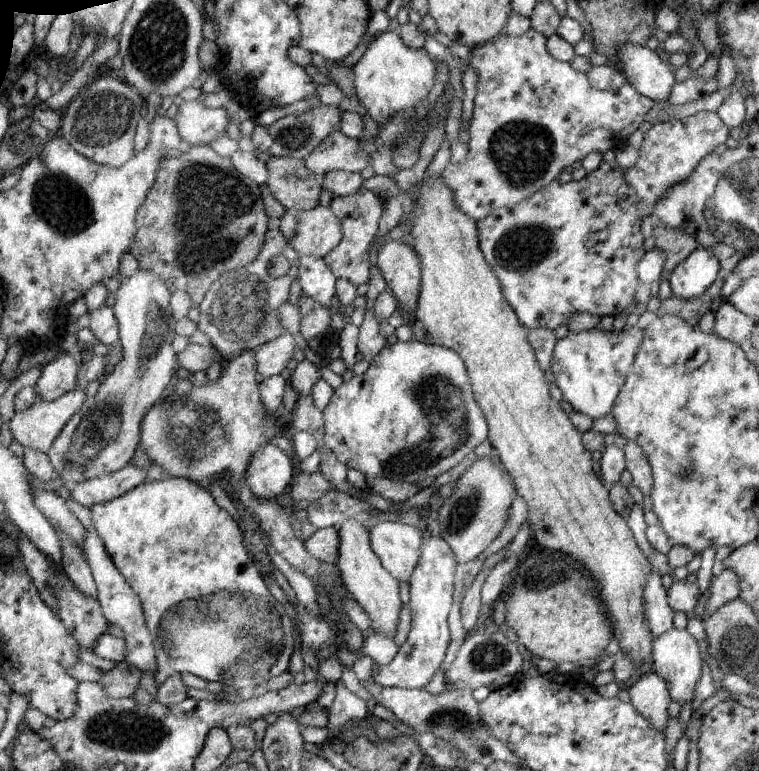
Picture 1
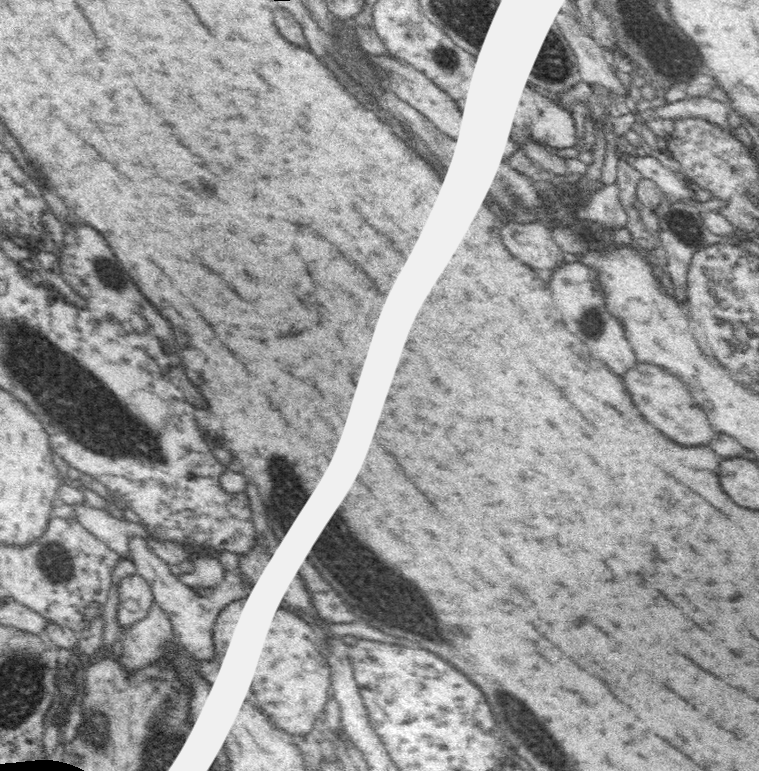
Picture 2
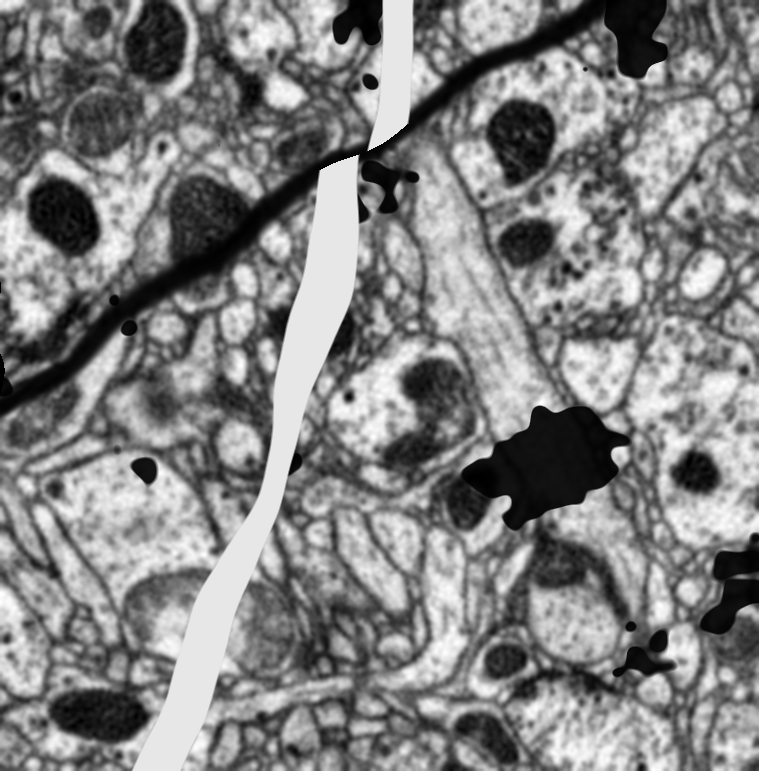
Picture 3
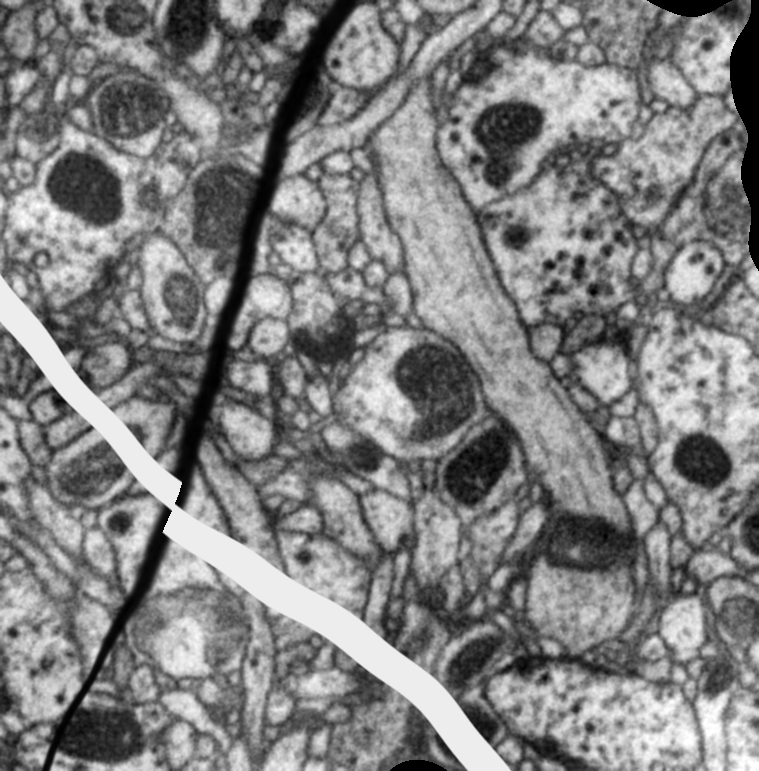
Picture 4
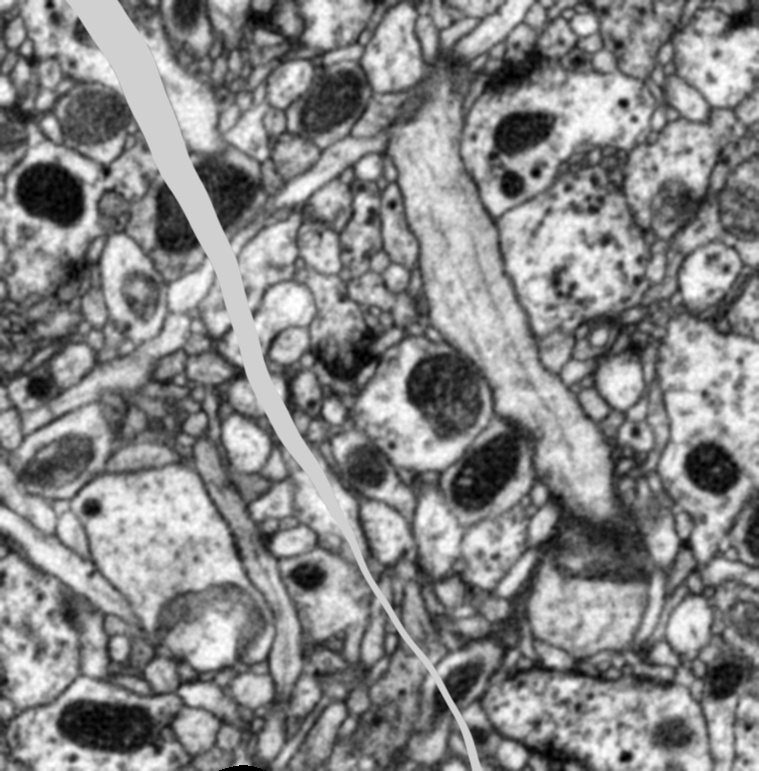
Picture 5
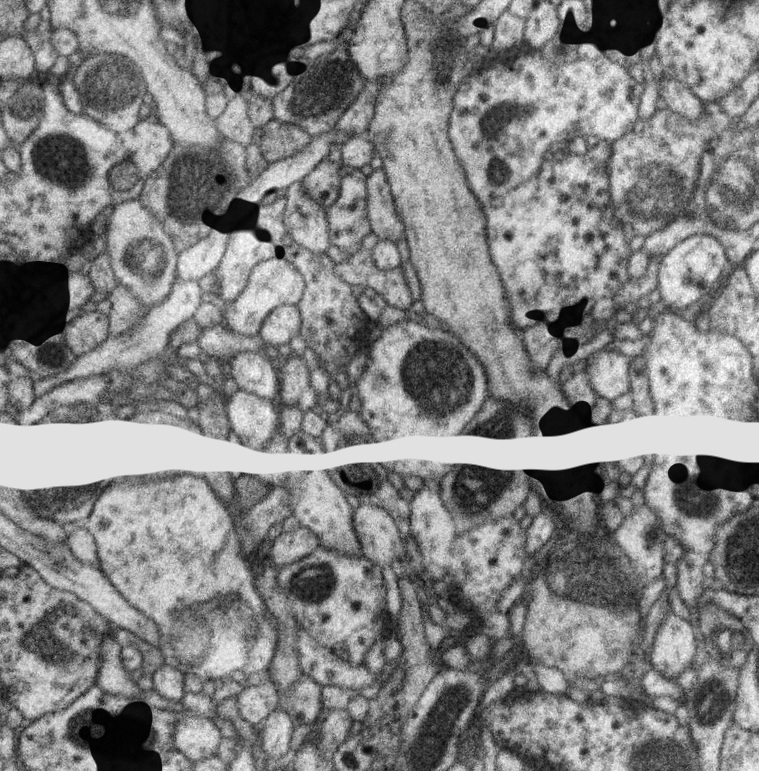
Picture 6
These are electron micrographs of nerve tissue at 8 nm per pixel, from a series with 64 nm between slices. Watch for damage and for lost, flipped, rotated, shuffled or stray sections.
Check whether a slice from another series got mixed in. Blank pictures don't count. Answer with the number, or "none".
2

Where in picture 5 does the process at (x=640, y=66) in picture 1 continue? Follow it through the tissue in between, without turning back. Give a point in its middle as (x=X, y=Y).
(x=686, y=101)

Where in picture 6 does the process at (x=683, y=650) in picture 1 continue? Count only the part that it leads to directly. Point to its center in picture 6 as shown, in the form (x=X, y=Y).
(x=674, y=647)

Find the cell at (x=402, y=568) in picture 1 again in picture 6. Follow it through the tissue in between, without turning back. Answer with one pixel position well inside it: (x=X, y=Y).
(x=381, y=540)

